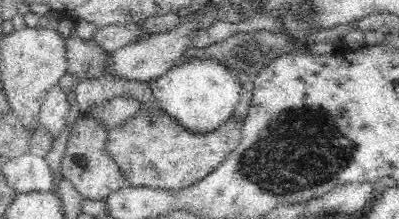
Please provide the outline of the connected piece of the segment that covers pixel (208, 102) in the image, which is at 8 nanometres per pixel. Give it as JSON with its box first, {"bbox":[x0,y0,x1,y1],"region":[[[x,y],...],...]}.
{"bbox":[148,58,241,134],"region":[[[188,58],[179,64],[174,65],[166,74],[158,76],[156,80],[148,82],[154,98],[158,100],[160,109],[169,114],[182,127],[190,132],[201,132],[202,134],[210,134],[219,130],[222,124],[231,118],[234,108],[240,102],[241,85],[237,81],[237,77],[232,73],[225,64],[220,64],[215,58]]]}

